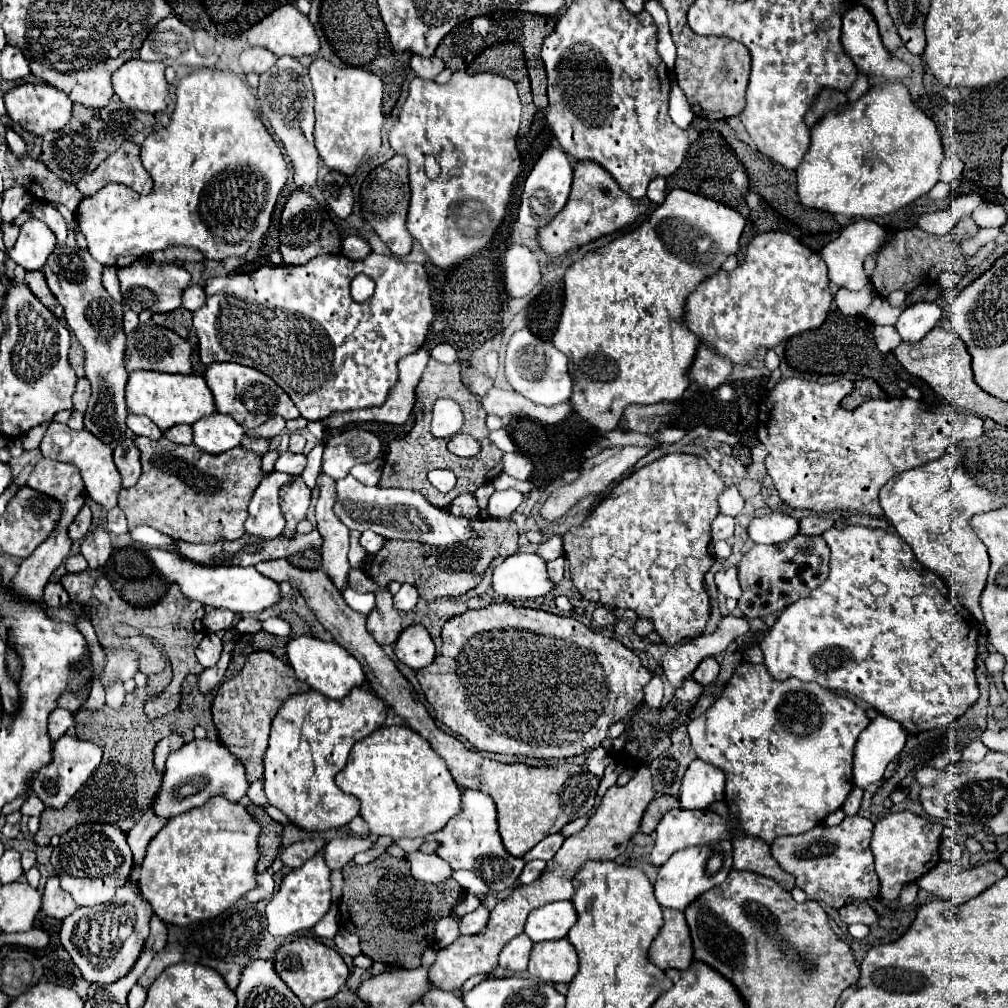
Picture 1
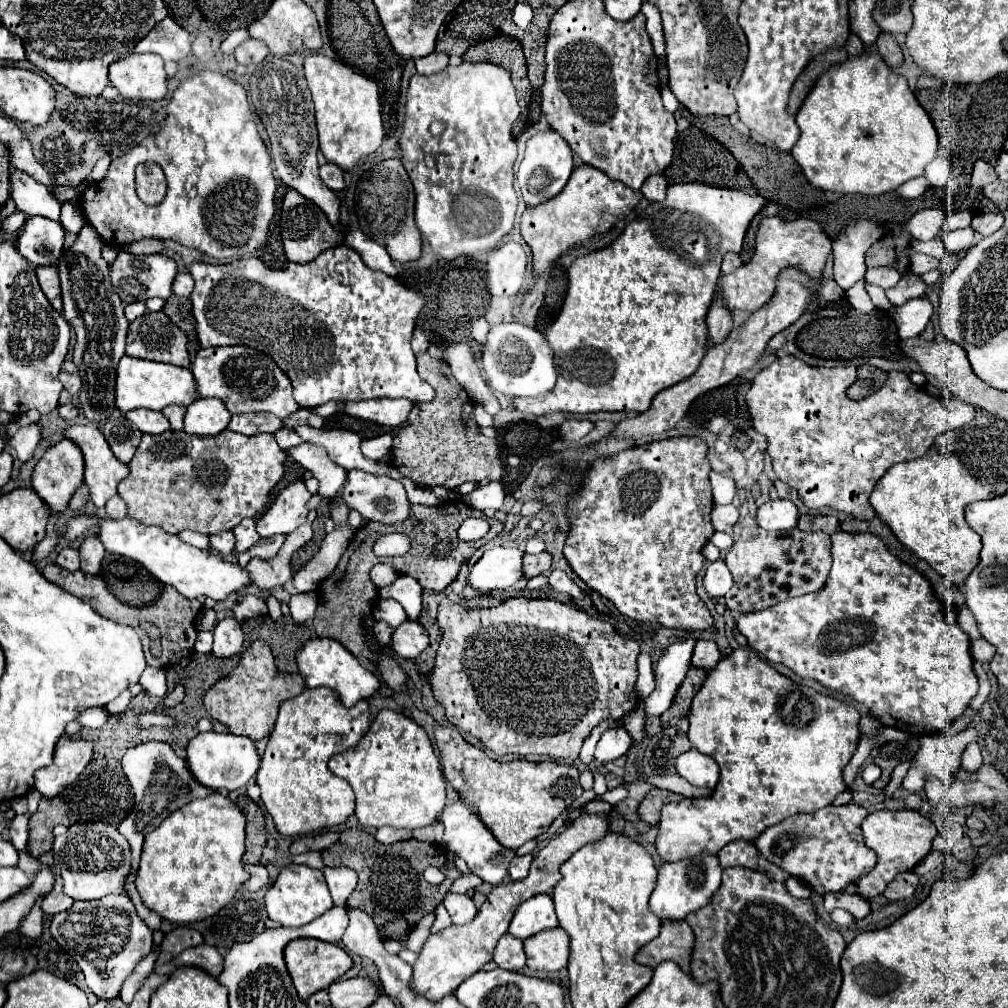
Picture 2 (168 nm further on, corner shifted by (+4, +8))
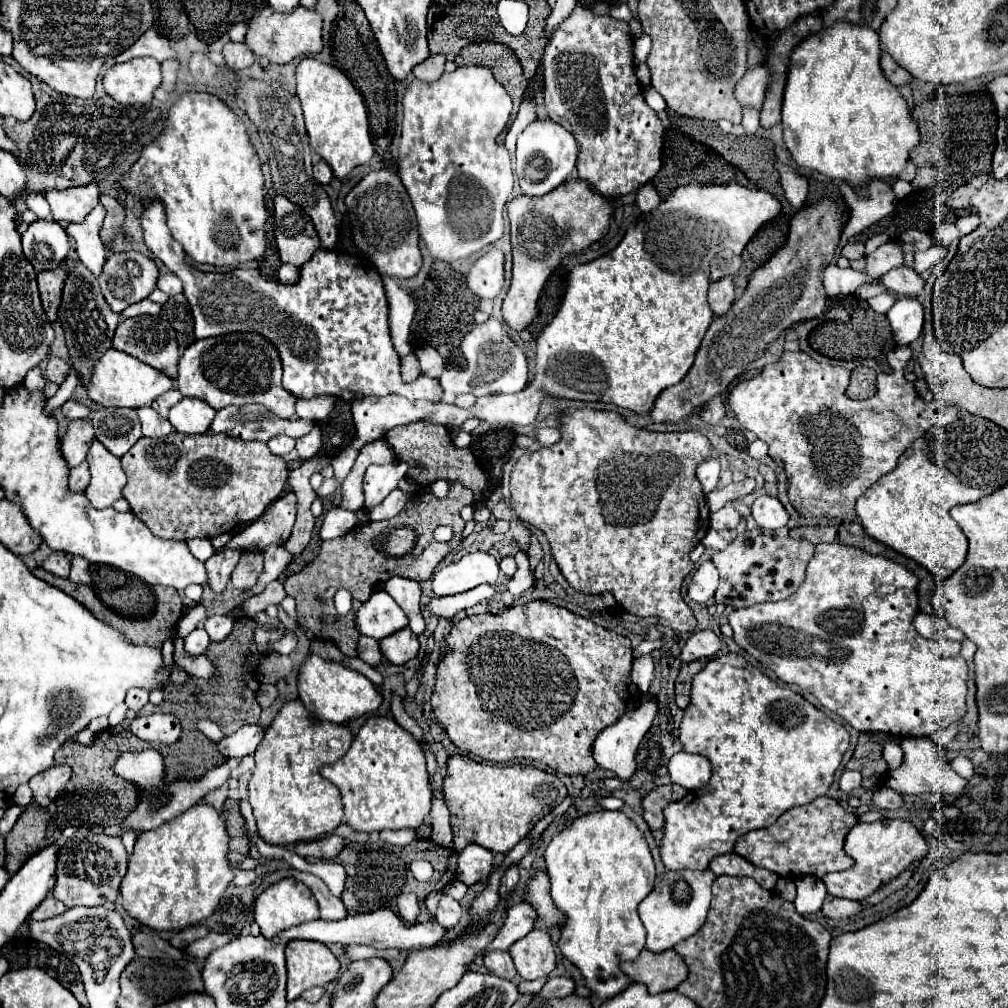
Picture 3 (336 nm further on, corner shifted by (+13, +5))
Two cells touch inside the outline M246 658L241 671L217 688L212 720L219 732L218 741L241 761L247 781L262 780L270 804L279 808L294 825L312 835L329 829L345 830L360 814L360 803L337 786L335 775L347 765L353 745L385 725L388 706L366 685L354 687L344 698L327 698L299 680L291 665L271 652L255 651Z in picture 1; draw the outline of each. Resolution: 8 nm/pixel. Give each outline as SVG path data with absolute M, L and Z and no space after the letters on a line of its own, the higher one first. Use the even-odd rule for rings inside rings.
M267 651L251 652L246 657L246 662L241 671L234 678L228 681L222 681L219 685L217 695L215 696L212 707L212 720L217 727L218 741L226 746L227 750L237 756L245 767L247 781L253 783L262 780L264 771L263 757L268 747L269 733L272 720L283 705L284 700L293 694L307 692L310 689L307 682L302 682L297 678L291 665L277 658L277 656Z
M366 685L354 687L340 699L327 698L313 689L286 698L272 720L268 747L263 757L262 782L270 804L279 808L294 825L312 835L329 829L345 830L346 825L360 814L360 803L355 796L346 794L337 786L335 775L347 765L353 745L385 725L388 709L386 703Z

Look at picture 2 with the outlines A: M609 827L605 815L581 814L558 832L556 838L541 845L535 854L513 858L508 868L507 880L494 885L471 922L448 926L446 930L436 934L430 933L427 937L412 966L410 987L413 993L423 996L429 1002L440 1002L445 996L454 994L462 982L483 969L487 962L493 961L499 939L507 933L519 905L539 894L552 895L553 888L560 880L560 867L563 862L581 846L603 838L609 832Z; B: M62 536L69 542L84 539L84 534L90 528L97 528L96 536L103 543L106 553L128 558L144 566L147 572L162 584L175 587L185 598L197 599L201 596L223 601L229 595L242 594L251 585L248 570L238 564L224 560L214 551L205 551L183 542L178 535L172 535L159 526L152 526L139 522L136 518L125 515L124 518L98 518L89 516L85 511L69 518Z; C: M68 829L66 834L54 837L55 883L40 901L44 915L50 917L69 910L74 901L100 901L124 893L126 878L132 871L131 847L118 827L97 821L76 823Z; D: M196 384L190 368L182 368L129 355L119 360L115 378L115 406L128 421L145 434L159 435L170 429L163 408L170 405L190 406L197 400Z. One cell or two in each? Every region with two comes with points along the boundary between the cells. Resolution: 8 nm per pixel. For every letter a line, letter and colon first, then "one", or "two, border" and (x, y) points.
A: two, border (535, 854), (530, 861), (525, 877), (518, 880), (507, 880)
B: one
C: two, border (56, 873), (62, 881), (62, 889), (74, 900)
D: two, border (161, 411), (147, 407), (135, 407), (123, 414)

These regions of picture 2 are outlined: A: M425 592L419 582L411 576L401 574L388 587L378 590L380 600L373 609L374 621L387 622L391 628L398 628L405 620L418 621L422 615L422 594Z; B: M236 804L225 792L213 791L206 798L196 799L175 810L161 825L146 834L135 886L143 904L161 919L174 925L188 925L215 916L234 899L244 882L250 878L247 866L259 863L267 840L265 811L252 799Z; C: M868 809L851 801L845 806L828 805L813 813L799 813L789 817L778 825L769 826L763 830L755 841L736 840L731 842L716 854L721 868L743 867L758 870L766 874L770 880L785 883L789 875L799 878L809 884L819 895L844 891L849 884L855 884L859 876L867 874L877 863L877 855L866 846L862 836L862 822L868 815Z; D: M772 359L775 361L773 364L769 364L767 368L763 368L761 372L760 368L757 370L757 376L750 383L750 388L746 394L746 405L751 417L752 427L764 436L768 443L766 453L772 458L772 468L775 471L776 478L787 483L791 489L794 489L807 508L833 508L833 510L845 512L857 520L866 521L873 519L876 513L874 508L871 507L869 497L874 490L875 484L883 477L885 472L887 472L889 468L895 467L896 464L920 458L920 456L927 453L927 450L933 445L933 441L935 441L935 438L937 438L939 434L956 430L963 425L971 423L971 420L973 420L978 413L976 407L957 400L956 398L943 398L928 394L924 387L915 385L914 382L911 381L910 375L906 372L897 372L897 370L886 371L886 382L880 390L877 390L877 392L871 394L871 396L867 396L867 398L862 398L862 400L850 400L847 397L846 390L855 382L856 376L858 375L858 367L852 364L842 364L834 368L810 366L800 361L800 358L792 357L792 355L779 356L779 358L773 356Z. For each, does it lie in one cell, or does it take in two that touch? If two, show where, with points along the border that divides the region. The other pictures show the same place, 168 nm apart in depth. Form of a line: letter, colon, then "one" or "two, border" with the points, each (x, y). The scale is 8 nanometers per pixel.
A: two, border (380, 598), (392, 597), (402, 607), (408, 618)
B: two, border (239, 804), (238, 806), (245, 820), (244, 852), (241, 860), (246, 866)
C: two, border (754, 841), (756, 849), (768, 861), (775, 863), (789, 874)
D: one

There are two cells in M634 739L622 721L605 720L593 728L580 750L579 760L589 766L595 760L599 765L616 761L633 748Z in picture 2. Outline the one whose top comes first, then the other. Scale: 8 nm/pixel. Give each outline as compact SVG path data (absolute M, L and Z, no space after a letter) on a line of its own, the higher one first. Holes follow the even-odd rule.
M605 720L604 722L601 722L597 727L593 728L589 737L585 739L579 754L579 760L585 766L589 766L589 764L591 764L591 762L594 761L594 751L601 734L603 734L603 732L609 729L612 729L618 726L623 726L623 722L615 721L615 720Z
M624 726L609 729L599 737L594 751L594 760L599 765L616 761L633 748L634 739Z

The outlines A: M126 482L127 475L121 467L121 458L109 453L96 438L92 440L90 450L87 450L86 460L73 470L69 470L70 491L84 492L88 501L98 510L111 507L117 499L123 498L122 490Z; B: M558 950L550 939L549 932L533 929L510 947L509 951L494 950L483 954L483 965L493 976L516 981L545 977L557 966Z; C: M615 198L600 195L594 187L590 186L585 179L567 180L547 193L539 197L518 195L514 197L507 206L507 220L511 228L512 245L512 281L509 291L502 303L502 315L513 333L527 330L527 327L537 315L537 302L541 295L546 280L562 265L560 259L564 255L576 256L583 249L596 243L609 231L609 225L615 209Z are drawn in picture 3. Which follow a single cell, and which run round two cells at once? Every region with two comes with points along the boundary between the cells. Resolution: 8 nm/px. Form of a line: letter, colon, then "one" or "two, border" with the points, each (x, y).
A: two, border (86, 460), (90, 477), (84, 491)
B: two, border (509, 951), (514, 965), (518, 978)
C: one

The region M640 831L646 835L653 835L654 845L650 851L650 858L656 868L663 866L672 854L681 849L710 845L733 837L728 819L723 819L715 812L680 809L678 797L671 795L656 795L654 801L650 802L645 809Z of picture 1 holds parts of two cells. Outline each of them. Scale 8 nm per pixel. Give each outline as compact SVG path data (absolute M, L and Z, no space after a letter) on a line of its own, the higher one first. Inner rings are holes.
M656 795L654 801L650 802L649 806L645 809L645 813L641 820L640 831L646 835L653 835L661 818L671 809L680 809L678 797L671 795Z
M671 809L661 818L653 833L654 845L650 851L653 865L658 868L668 858L681 849L690 846L710 845L718 841L730 840L733 834L729 829L729 820L723 819L718 813L710 811Z

